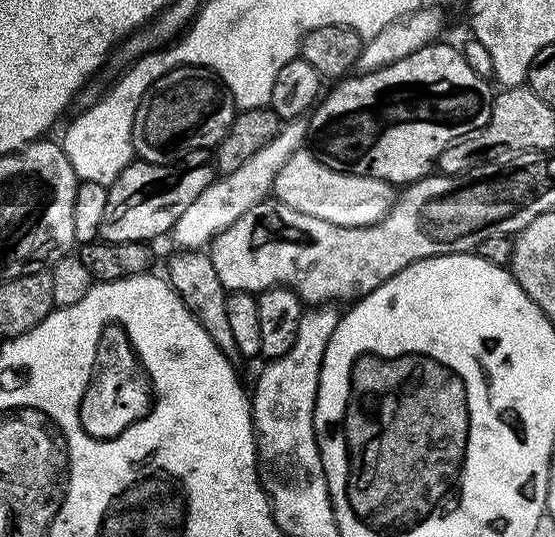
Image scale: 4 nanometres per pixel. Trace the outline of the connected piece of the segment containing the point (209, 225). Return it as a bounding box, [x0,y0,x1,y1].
[170,118,308,251]

